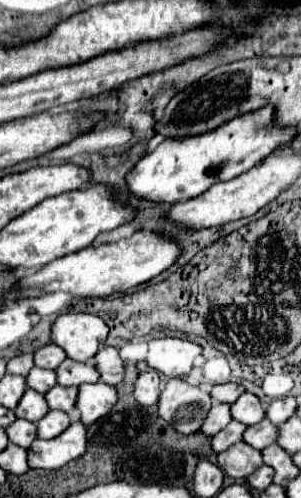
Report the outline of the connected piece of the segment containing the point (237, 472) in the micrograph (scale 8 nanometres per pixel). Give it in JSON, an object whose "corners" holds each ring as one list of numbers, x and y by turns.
{"corners":[[235,443,231,445,231,449,223,451,217,455,217,465,221,467,221,471,233,479,245,479,247,475,251,475,255,469,259,469,263,465,259,451,251,449,247,443]]}

